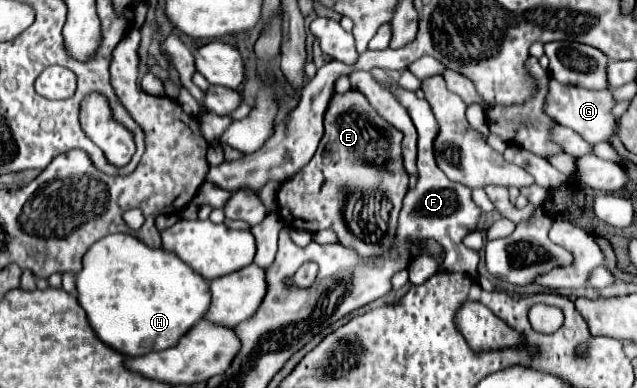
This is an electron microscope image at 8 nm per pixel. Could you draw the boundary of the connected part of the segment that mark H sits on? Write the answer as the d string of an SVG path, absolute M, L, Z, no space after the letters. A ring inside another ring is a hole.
M109 234L97 240L83 256L83 270L77 274L75 286L79 306L85 310L97 338L125 356L143 356L153 350L175 346L175 342L179 342L179 338L205 316L211 298L209 282L193 272L173 252L149 248L129 234Z

